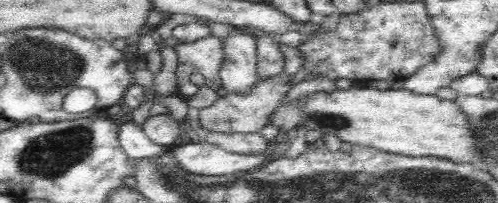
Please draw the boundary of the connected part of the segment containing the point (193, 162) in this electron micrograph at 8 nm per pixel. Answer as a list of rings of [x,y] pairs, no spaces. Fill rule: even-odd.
[[[277,136],[266,140],[265,150],[259,154],[233,154],[197,141],[182,145],[174,150],[176,161],[182,168],[201,176],[231,176],[236,172],[249,172],[258,169],[276,157]]]

